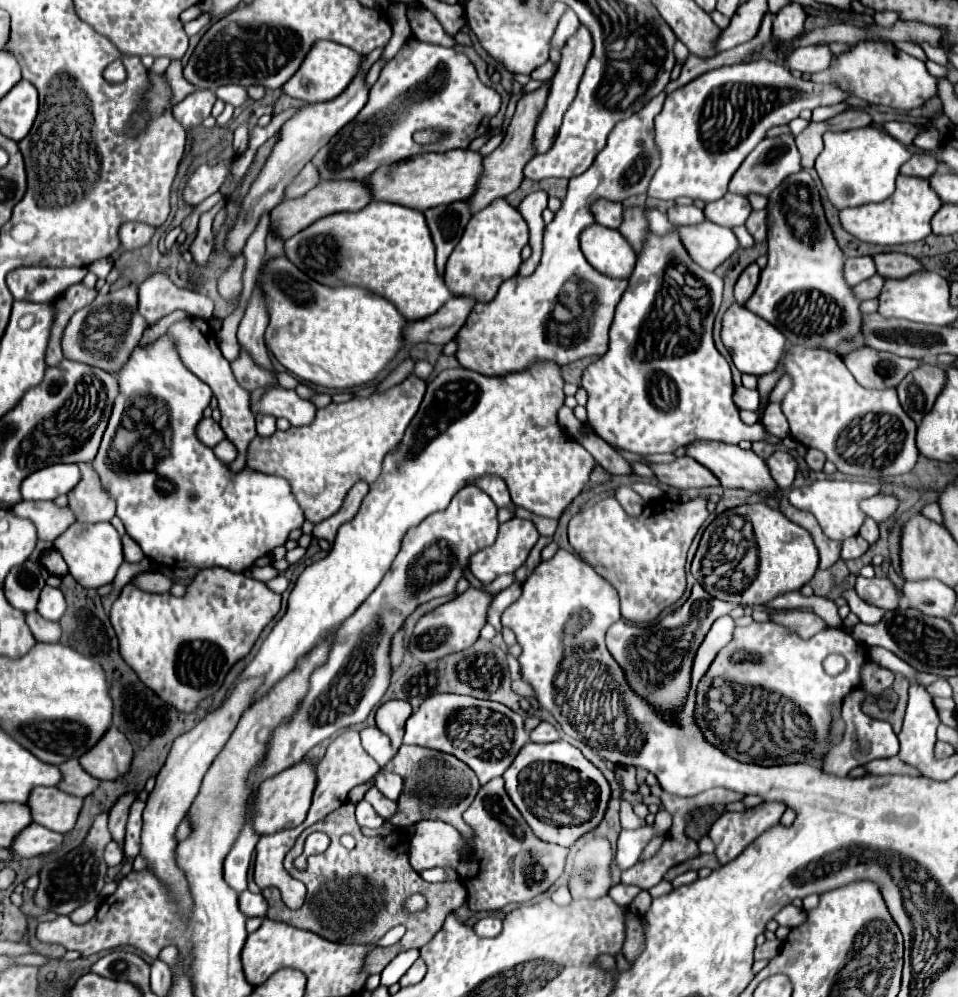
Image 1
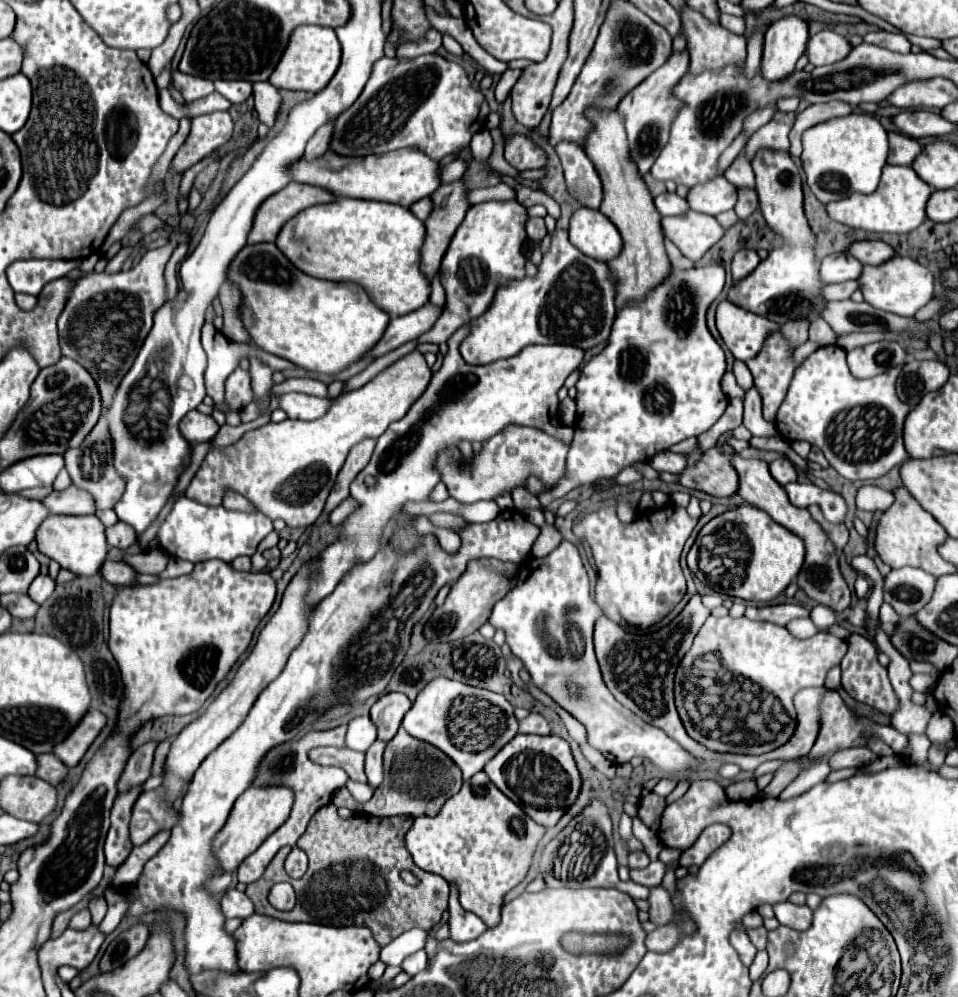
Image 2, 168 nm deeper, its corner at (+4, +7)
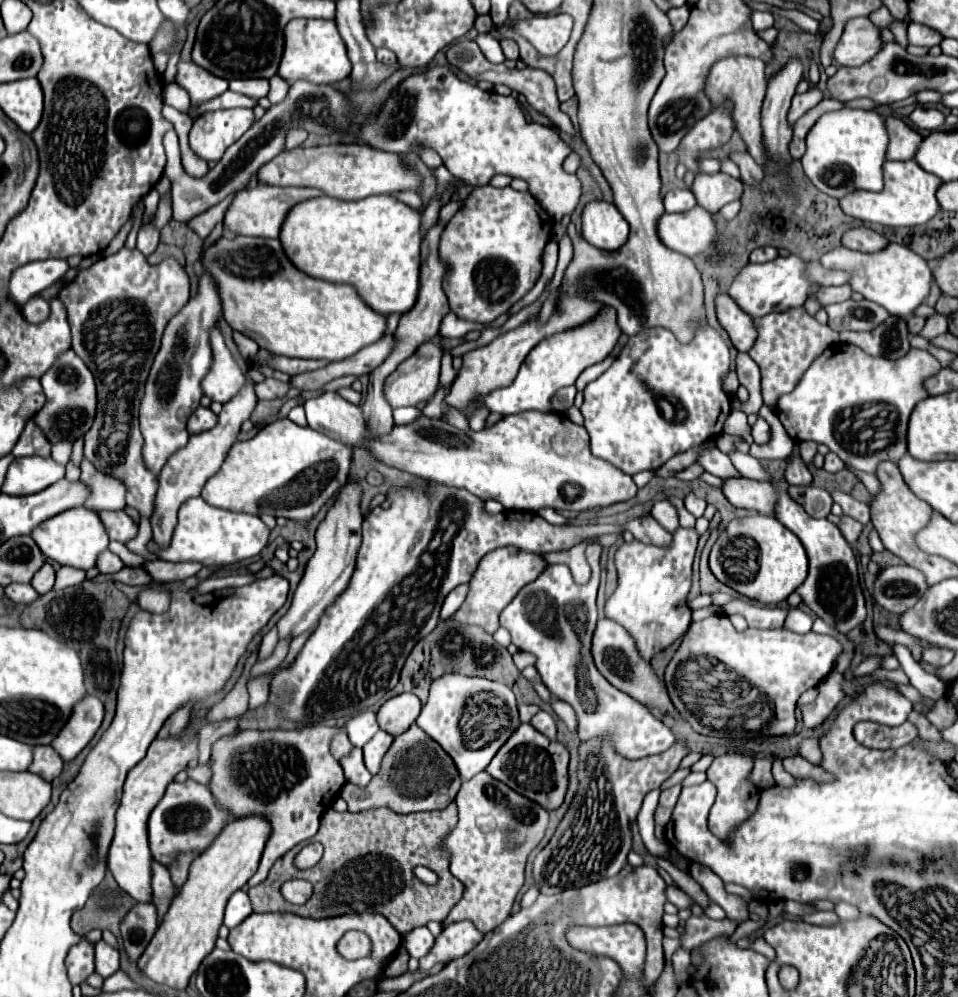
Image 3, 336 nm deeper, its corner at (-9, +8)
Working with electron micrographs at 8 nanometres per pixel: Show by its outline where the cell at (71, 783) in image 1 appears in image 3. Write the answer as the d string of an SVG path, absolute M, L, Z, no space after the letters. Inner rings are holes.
M52 746L34 748L34 760L32 760L32 768L30 768L32 772L36 772L44 780L52 782L54 778L60 776L62 768L64 768L64 760L60 758L60 754L56 754L56 750Z

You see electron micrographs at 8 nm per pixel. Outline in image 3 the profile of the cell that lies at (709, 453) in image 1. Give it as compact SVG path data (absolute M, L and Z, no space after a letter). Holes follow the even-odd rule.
M776 488L776 508L774 516L792 530L800 542L806 548L808 560L810 560L810 572L808 578L798 588L798 594L802 600L814 610L816 616L830 622L840 632L850 632L854 626L862 624L866 618L866 602L862 596L862 588L858 582L858 570L856 570L856 558L852 548L846 544L842 532L836 524L830 520L816 520L804 512L804 508L792 500L788 490Z

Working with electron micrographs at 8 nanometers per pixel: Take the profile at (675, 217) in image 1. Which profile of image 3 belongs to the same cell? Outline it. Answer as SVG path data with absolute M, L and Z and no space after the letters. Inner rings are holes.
M682 188L682 190L670 190L664 196L664 208L666 208L666 212L686 212L686 210L692 210L694 206L696 206L696 198L686 188Z

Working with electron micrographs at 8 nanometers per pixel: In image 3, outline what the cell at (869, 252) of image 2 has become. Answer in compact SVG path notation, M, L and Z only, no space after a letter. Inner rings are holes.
M854 228L852 232L846 232L844 234L842 244L846 248L858 250L858 252L878 252L878 250L884 250L890 242L882 234L876 234L874 230Z

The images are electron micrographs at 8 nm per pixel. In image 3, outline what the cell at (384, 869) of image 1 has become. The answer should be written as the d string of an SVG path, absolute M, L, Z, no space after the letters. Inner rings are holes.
M456 804L436 812L412 812L404 816L392 812L390 808L374 808L358 814L328 810L322 816L316 836L306 842L320 842L324 846L322 860L310 870L298 870L294 866L294 856L306 844L298 844L286 852L280 860L276 860L268 878L248 890L254 912L292 912L306 918L376 912L382 914L402 936L418 926L426 926L430 920L444 922L464 892L464 884L448 870L448 854L440 850L444 832L450 832L454 826ZM414 866L432 868L440 876L438 884L422 884L412 872ZM292 878L308 880L314 886L314 894L304 906L292 906L280 896L280 886Z

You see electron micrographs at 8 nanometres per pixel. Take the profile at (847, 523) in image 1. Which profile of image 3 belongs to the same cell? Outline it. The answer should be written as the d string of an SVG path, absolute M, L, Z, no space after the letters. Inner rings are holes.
M790 486L788 488L790 496L804 506L804 510L812 518L826 518L832 508L832 498L824 488L818 486Z

